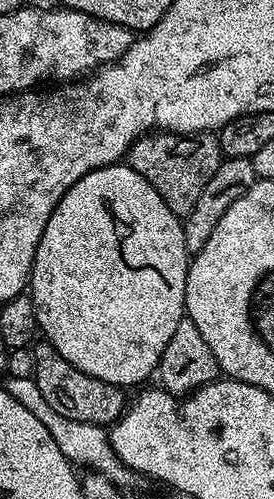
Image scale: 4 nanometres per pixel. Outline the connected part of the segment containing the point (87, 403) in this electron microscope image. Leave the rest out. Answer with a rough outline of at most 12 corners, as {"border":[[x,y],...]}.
{"border":[[35,343],[33,380],[57,413],[113,426],[127,389]]}

